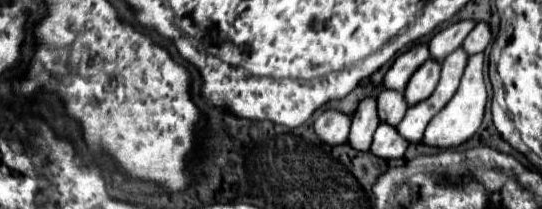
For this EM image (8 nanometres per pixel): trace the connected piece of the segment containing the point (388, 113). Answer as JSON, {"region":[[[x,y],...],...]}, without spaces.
{"region":[[[383,90],[377,98],[377,110],[381,122],[397,126],[403,120],[403,114],[407,112],[407,100],[397,90]]]}

